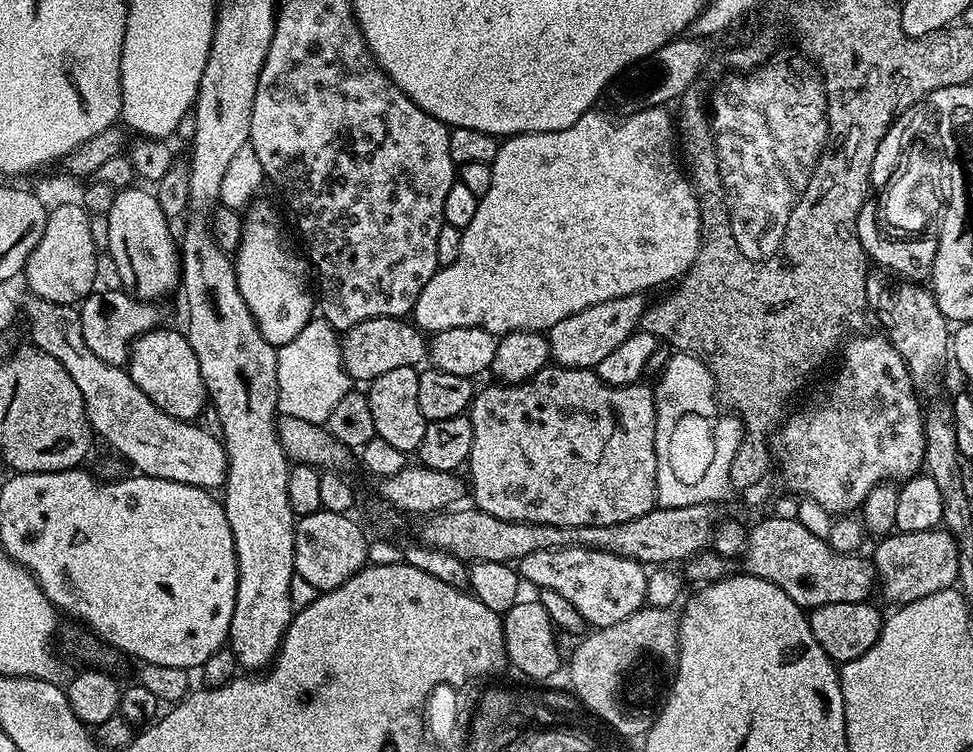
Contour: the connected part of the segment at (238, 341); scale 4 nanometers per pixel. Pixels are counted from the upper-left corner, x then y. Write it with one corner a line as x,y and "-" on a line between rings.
189,215
187,217
187,220
189,220
188,225
184,228
184,237
181,235
178,240
178,248
182,253
182,259
180,261
180,283
182,285
182,293
184,292
184,304
188,307
188,328
186,327
186,335
190,342
190,346
194,350
194,354
198,354
198,366
202,369
202,378
204,379
204,385
208,391
208,399
211,407
216,407
216,412
220,415
221,429
219,428
219,431
222,433
224,449
228,451
228,477
224,480
222,503
224,506
224,513
226,514
226,522
230,522
230,530
232,531
234,546
236,547
236,565
238,566
238,574
236,575
236,601
234,602
234,614
230,618
230,630
228,631
227,643
230,645
232,652
236,655
236,660
241,669
264,670
276,659
276,654
280,650
280,643
284,641
284,635
292,621
294,609
292,606
292,599
290,598
290,586
292,585
293,576
296,575
296,563
294,562
294,534
296,533
296,522
298,518
292,513
290,498
286,492
290,461
288,455
284,452
284,447
280,441
280,435
276,432
279,406
278,362
276,361
277,349
258,330
258,326
254,322
254,318
250,314
250,310
246,306
242,294
238,290
236,265
233,257
229,255
229,253
222,251
218,246
218,242
212,233
209,217
207,215
191,216
192,215

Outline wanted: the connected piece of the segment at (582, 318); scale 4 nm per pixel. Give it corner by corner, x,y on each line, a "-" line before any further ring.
635,292
622,298
610,298
610,302
598,302
598,306
578,310
578,314
570,314
570,318
562,318
562,322
546,333
549,357
562,368
595,369
602,358
608,357
618,346
622,346
622,342
626,342
626,338
630,338
630,334
637,332
645,307
645,293

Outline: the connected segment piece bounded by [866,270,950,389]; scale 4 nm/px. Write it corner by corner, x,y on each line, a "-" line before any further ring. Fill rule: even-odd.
872,270
866,278
866,298
870,312
884,327
883,335
902,354
913,385
917,389
934,387
940,367
950,356
950,321
938,310
936,297
927,287
919,288
916,282
897,282
887,271

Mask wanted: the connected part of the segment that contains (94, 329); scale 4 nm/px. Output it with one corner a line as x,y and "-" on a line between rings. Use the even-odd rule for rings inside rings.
94,290
79,305
82,338
86,338
86,346
90,346
90,350
98,358
102,358
102,362
124,368
128,363
133,344
148,332
154,332
161,327
160,312
156,309
159,307
147,300
136,299
127,290
100,291

